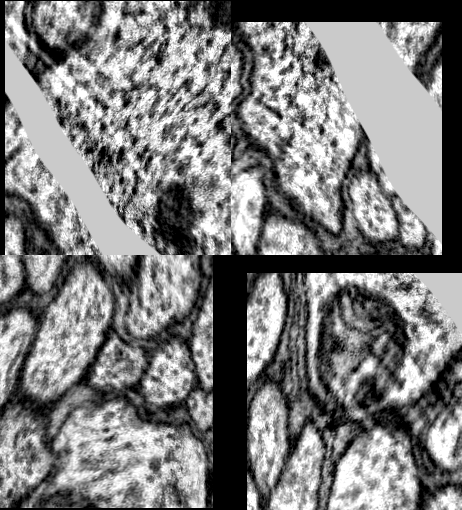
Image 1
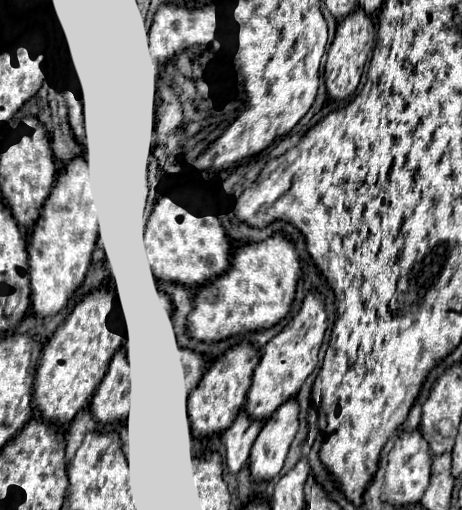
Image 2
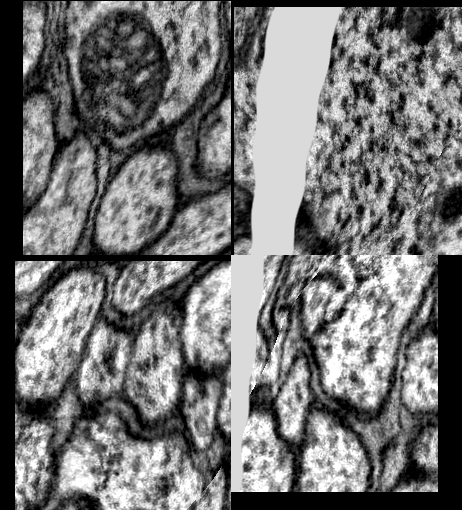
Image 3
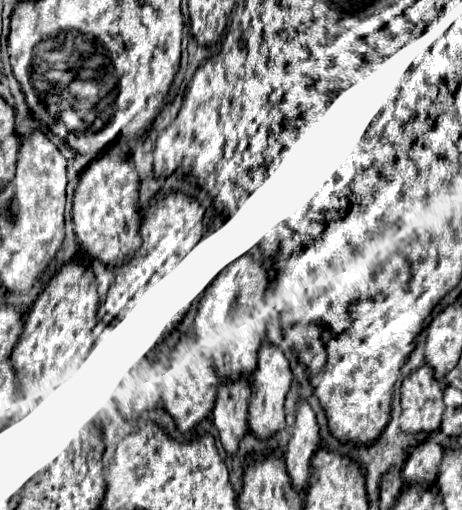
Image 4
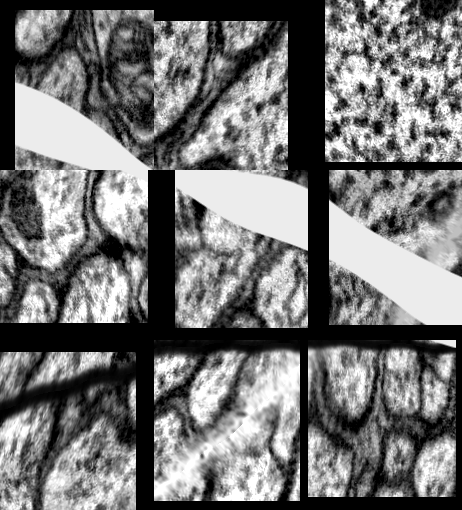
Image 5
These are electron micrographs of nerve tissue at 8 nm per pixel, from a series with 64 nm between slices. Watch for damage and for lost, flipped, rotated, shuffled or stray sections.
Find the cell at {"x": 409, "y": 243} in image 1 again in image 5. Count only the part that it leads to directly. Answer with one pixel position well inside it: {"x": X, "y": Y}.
{"x": 435, "y": 395}

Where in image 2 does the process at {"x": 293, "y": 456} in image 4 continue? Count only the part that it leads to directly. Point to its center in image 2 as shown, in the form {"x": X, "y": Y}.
{"x": 289, "y": 495}

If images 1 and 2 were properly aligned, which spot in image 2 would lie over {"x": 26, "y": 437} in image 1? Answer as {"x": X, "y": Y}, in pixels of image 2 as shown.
{"x": 48, "y": 462}

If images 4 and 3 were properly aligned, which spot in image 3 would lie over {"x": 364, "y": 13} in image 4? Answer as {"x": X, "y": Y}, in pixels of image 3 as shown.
{"x": 422, "y": 35}

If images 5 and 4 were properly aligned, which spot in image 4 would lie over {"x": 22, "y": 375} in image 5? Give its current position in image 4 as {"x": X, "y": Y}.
{"x": 4, "y": 342}

